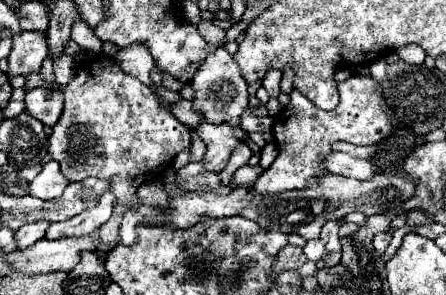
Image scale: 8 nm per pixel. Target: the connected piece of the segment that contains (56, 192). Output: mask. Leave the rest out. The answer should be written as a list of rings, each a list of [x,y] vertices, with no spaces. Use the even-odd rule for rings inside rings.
[[[51,160],[43,166],[43,172],[29,184],[29,194],[43,198],[43,200],[51,200],[51,198],[59,198],[63,194],[63,190],[67,188],[69,180],[61,174],[59,162]]]

